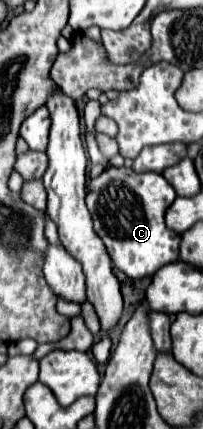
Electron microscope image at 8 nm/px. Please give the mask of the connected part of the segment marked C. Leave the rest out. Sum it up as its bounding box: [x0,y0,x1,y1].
[86,168,180,278]

